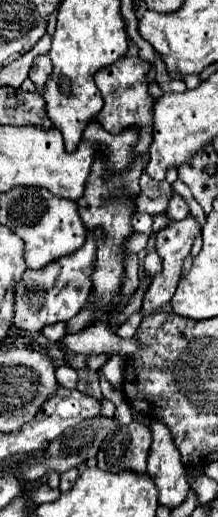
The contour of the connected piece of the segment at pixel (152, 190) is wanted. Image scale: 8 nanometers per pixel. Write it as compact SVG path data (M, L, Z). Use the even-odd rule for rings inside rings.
M143 172L139 184L141 184L141 194L137 196L137 212L147 212L151 216L163 214L173 196L173 188L167 184L167 180L157 182Z

